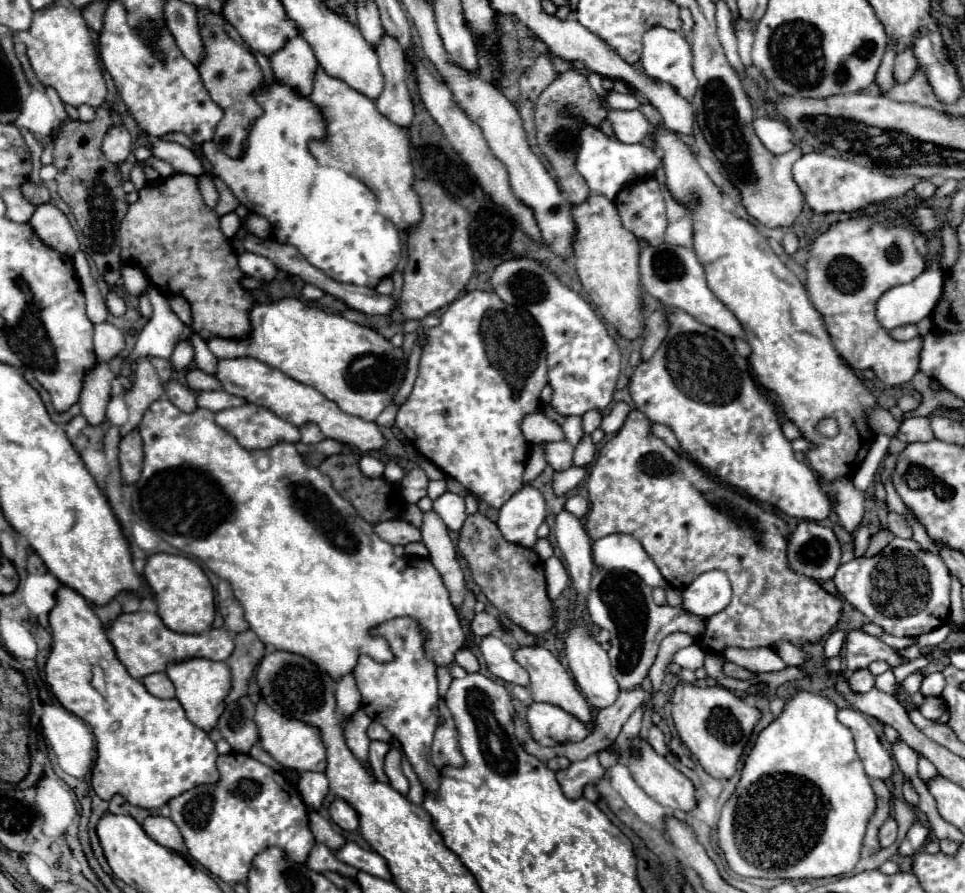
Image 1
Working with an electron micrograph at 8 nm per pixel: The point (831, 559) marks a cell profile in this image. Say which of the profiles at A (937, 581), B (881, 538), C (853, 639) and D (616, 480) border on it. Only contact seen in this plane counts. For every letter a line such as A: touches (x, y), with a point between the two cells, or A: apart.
A: touches (837, 569)
B: apart
C: apart
D: touches (792, 568)

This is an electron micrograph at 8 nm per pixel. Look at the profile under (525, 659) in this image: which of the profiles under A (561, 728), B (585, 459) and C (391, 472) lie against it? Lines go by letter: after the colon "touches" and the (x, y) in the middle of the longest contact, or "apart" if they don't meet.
A: touches (564, 711)
B: apart
C: apart

